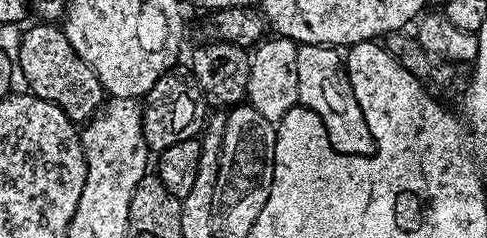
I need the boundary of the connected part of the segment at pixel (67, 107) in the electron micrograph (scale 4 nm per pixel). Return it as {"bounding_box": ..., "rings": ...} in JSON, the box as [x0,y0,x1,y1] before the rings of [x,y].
{"bounding_box":[18,23,106,123],"rings":[[[35,23],[20,35],[18,64],[26,75],[28,92],[46,103],[54,103],[74,123],[84,123],[96,116],[106,100],[102,83],[94,70],[70,47],[63,28],[56,23]]]}

